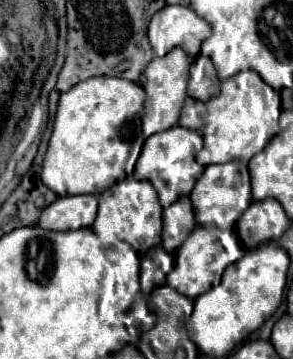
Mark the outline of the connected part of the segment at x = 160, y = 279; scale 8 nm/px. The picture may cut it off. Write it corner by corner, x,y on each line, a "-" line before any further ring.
161,246
149,249
141,257
141,291
149,295
155,287
165,285
166,277
174,266
173,255

